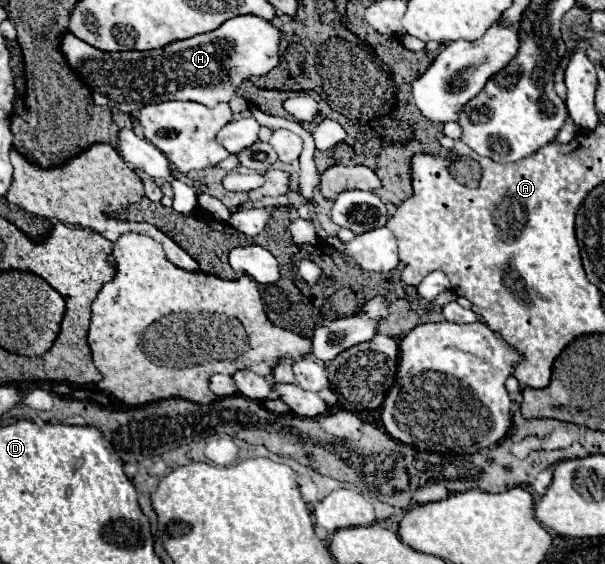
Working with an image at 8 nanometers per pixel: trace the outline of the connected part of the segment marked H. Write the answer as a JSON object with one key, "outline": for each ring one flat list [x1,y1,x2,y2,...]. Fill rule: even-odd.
{"outline":[[236,16,212,32,144,52,102,52,72,32,64,32,60,52,76,76,80,78,82,74,82,82,96,104,136,114,144,106,164,100,192,100,208,108,214,108,218,102,230,102,244,80,264,76,278,66,278,44,280,32,272,22,258,16]]}

